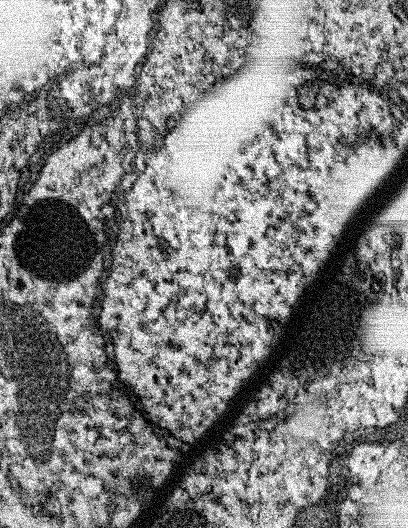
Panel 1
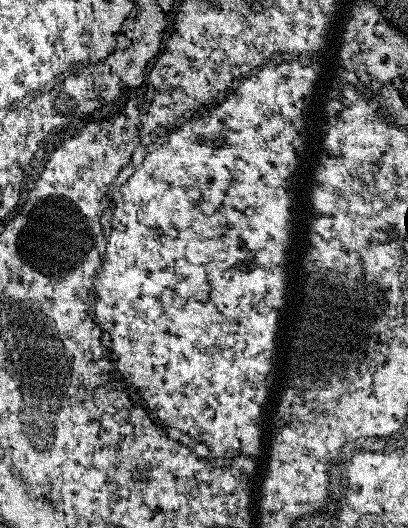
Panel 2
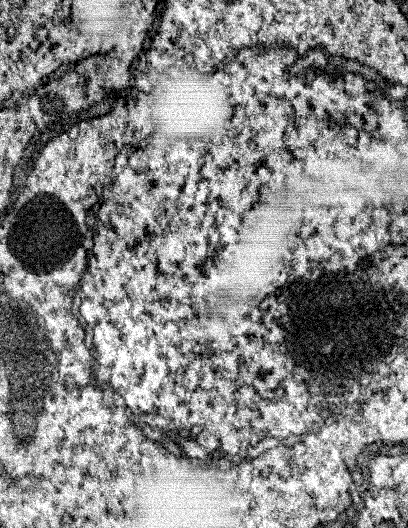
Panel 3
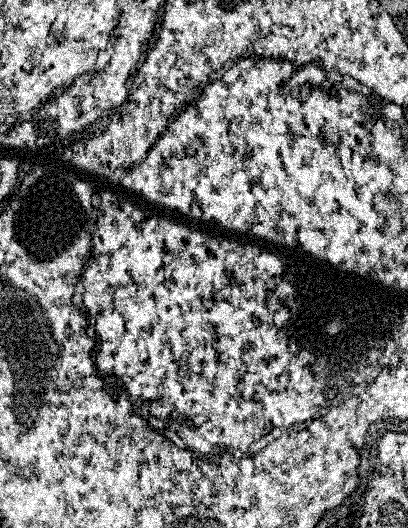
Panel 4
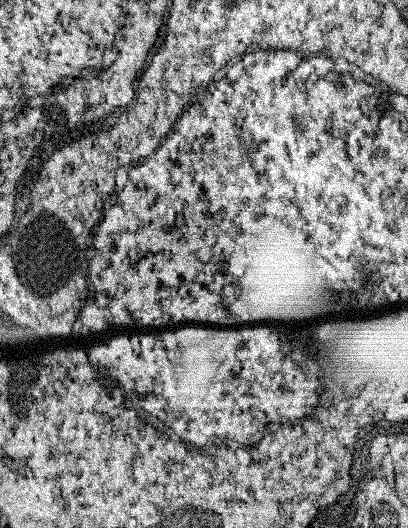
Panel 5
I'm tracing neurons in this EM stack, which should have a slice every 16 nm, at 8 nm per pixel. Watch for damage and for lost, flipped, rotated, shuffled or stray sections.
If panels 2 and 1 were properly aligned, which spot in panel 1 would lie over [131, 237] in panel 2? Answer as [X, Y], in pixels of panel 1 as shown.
[138, 248]

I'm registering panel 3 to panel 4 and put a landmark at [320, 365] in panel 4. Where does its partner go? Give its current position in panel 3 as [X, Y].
[314, 384]

